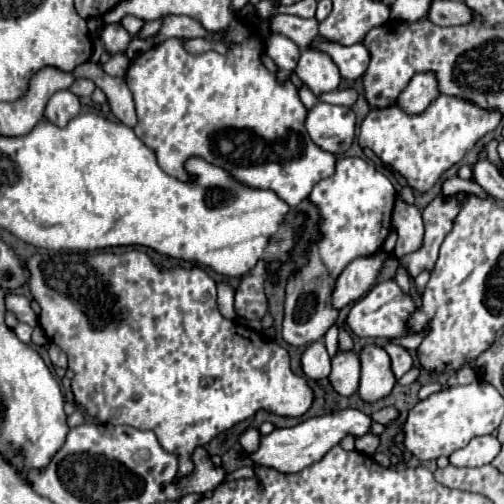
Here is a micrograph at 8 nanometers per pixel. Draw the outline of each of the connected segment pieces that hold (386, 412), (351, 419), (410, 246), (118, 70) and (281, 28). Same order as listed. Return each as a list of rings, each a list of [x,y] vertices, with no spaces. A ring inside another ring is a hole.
[[[393,406],[384,407],[371,414],[371,418],[374,422],[383,425],[395,421],[398,417],[399,417],[399,411]]]
[[[343,410],[337,414],[325,414],[317,418],[303,420],[291,428],[275,428],[271,434],[261,436],[259,448],[255,452],[241,452],[241,456],[249,456],[255,466],[263,468],[275,468],[281,474],[297,474],[305,466],[317,462],[323,458],[323,454],[333,448],[343,436],[353,434],[353,436],[363,436],[369,432],[371,418],[367,414],[361,414],[359,410]]]
[[[397,198],[393,208],[393,228],[399,234],[395,250],[393,250],[397,258],[409,252],[415,252],[421,246],[423,218],[421,218],[421,210],[415,204],[407,204],[405,200]]]
[[[113,54],[105,64],[99,64],[103,72],[107,72],[109,76],[119,76],[123,78],[127,72],[127,58],[121,54]]]
[[[273,14],[273,16],[269,16],[269,26],[271,26],[273,34],[283,34],[283,36],[291,38],[303,50],[317,36],[319,22],[315,18],[303,20],[299,16],[291,16],[291,14]]]

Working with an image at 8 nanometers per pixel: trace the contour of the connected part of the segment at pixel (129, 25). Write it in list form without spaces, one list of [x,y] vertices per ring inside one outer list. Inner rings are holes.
[[[125,16],[125,18],[121,20],[121,24],[123,24],[125,30],[133,36],[133,34],[137,34],[137,32],[145,26],[145,20],[141,20],[141,18],[137,18],[137,16]]]

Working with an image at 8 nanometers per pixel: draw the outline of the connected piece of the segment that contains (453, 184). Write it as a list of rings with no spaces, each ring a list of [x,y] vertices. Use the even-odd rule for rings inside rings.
[[[457,174],[451,176],[451,178],[447,178],[443,182],[441,192],[443,192],[443,196],[453,196],[453,194],[463,194],[465,196],[465,194],[473,194],[477,198],[489,198],[489,194],[475,180],[463,180]]]

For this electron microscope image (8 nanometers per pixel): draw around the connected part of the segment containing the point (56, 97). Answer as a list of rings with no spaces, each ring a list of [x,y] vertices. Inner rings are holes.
[[[59,90],[51,96],[45,108],[45,120],[55,126],[67,126],[79,114],[79,98],[71,90]]]

